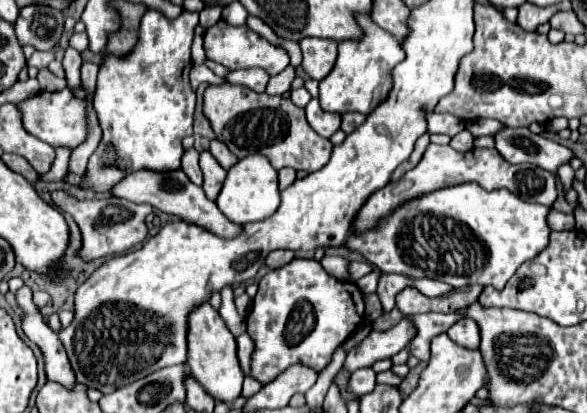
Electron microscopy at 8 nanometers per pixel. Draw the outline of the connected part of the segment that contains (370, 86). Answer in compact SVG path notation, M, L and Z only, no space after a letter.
M360 16L360 26L364 28L364 40L346 40L338 44L338 60L332 72L320 82L320 106L326 112L360 112L368 116L388 96L388 90L392 88L390 70L404 60L404 50L400 42L392 34L376 26L370 16Z

